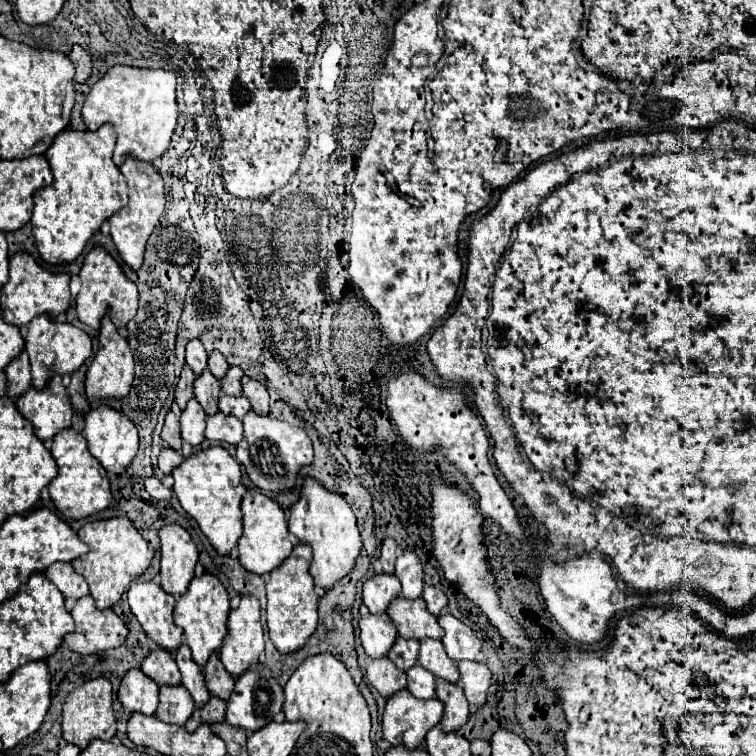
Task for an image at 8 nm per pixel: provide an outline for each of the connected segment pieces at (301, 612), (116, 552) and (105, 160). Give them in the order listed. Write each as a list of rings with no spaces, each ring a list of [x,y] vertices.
[[[296,545],[292,555],[270,573],[270,579],[266,583],[266,595],[268,595],[268,631],[270,639],[276,645],[280,653],[296,653],[300,651],[308,637],[316,631],[318,623],[318,597],[314,593],[314,581],[309,573],[312,561],[312,549],[308,545]]]
[[[126,517],[90,521],[78,531],[78,537],[90,547],[90,551],[72,561],[72,567],[90,585],[90,595],[94,597],[98,609],[108,609],[114,603],[118,603],[122,593],[130,587],[132,579],[136,581],[150,567],[150,561],[154,557],[148,543]]]
[[[108,123],[94,133],[64,129],[46,151],[54,183],[34,195],[34,215],[30,221],[34,243],[44,263],[62,265],[76,261],[102,223],[124,207],[128,189],[124,175],[112,161],[112,151],[114,127]]]

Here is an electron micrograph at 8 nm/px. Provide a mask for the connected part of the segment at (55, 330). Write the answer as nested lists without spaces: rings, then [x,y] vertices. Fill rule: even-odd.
[[[40,315],[28,325],[26,351],[30,355],[32,385],[34,389],[44,389],[52,375],[72,375],[78,371],[80,365],[84,365],[84,361],[92,355],[92,341],[82,329],[72,327],[70,323],[56,323],[48,319],[48,315]]]

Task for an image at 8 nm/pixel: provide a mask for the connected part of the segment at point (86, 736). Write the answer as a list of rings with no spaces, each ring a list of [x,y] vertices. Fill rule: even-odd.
[[[106,677],[90,679],[68,693],[64,711],[62,711],[62,737],[84,749],[92,739],[110,741],[116,735],[116,717],[112,711],[112,685]]]

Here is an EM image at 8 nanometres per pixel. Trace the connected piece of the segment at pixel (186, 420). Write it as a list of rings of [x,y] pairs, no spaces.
[[[192,399],[192,403],[188,403],[186,409],[182,411],[180,425],[182,425],[182,439],[186,443],[190,443],[192,447],[198,447],[206,439],[204,437],[206,415],[204,415],[204,409],[200,407],[200,403],[196,403],[196,399]]]

